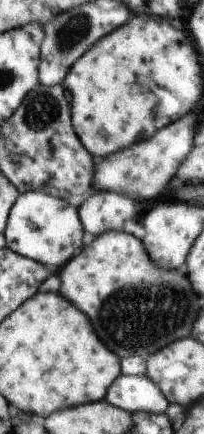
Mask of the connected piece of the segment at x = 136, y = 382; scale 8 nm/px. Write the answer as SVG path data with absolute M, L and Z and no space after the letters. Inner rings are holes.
M120 375L108 388L106 402L122 410L164 414L170 403L146 375Z

